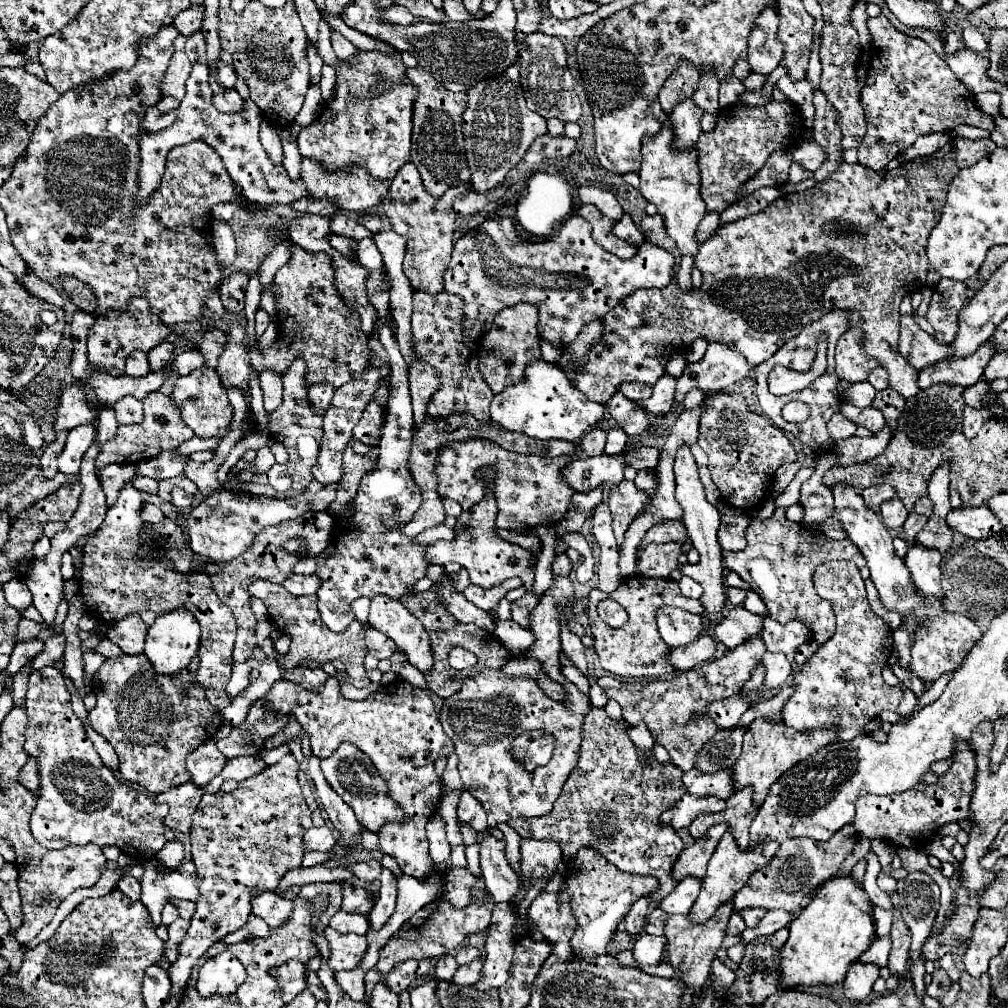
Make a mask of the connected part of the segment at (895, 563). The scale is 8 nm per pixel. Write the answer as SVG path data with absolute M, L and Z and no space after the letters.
M834 486L834 498L836 498L834 518L838 518L844 524L848 538L860 548L862 556L866 558L866 566L870 568L870 578L878 590L880 604L886 610L898 612L902 620L906 616L914 616L914 620L916 620L914 642L910 646L912 672L924 680L936 680L944 672L958 670L958 666L962 666L962 660L966 658L970 648L982 636L980 628L972 620L961 614L946 612L938 604L936 598L918 594L918 588L914 586L904 560L898 558L892 550L890 532L880 522L878 514L874 514L864 504L860 494L854 494L854 490L846 490L846 486Z

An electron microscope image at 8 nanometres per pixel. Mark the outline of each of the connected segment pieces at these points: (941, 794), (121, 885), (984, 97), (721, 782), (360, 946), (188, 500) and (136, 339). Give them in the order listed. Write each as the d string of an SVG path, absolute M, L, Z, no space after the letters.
M958 744L952 768L938 778L936 784L916 784L914 788L892 796L864 796L856 802L854 828L860 836L882 838L898 846L924 846L948 822L966 820L970 814L972 774L976 774L976 756Z
M128 872L122 874L122 878L118 882L118 890L122 890L130 900L140 900L140 882L136 878L132 878Z
M982 92L982 94L976 94L976 106L988 114L988 116L996 116L998 114L998 106L1000 106L1000 96L996 92Z
M688 770L682 774L682 782L688 794L702 798L702 796L716 796L726 800L732 792L734 786L730 782L730 770L720 770L718 774L702 774L700 770Z
M334 928L324 930L328 942L330 942L330 968L332 970L354 970L360 966L362 956L366 954L368 942L366 936L358 934L338 934Z
M176 488L176 490L172 492L172 504L174 504L176 508L192 508L192 506L198 504L198 500L196 500L192 494Z
M134 296L130 298L126 310L108 310L104 314L94 316L94 326L88 330L88 362L94 370L102 370L106 374L117 377L125 374L126 358L134 350L148 352L156 344L164 342L172 330L160 322L160 318L150 310L146 298Z

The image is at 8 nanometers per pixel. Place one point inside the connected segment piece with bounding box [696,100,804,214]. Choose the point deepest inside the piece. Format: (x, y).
(744, 137)

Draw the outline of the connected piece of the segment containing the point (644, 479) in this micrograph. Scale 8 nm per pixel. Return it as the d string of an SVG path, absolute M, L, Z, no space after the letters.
M638 470L634 484L636 484L638 490L654 492L654 470Z

